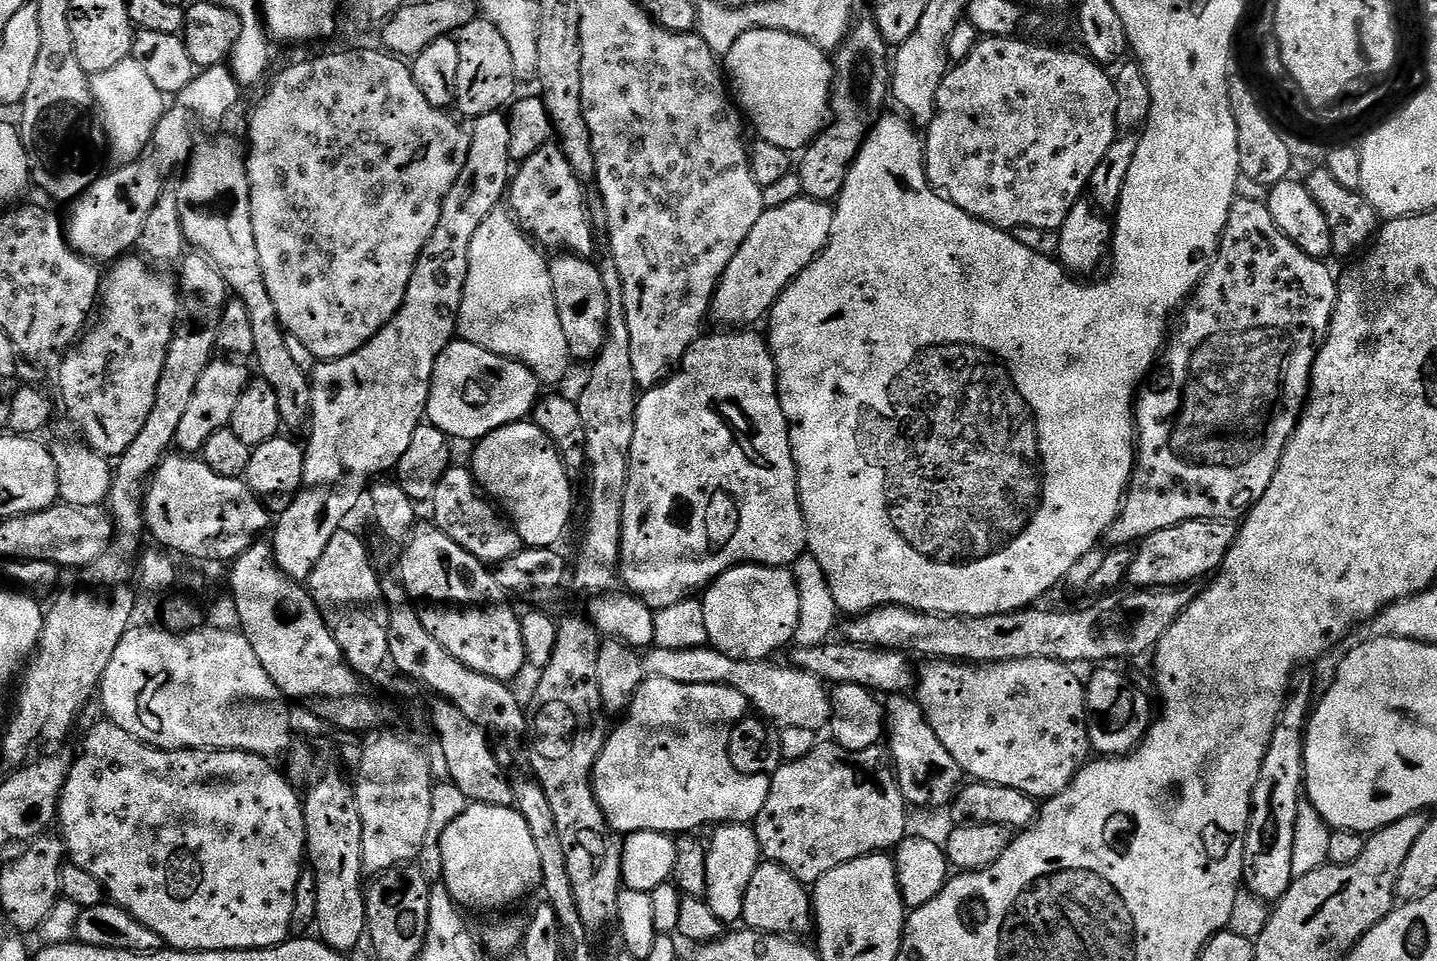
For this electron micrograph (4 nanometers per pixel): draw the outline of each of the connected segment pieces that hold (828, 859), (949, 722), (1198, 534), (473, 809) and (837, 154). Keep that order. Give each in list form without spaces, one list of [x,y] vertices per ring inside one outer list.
[[[817,742],[814,750],[810,750],[810,754],[806,754],[806,758],[798,758],[797,760],[781,763],[780,769],[771,773],[772,781],[770,782],[770,794],[766,798],[766,806],[762,806],[762,810],[754,822],[761,857],[765,861],[782,866],[790,874],[794,874],[794,878],[798,878],[801,884],[805,886],[815,884],[818,878],[822,878],[822,874],[830,874],[830,870],[834,870],[834,866],[842,866],[846,862],[854,862],[854,858],[869,856],[872,852],[887,853],[889,850],[895,849],[896,845],[902,843],[904,837],[909,835],[910,832],[910,828],[908,828],[908,812],[910,813],[910,808],[902,794],[900,784],[896,781],[895,771],[890,767],[890,753],[887,747],[877,746],[875,748],[867,748],[864,752],[848,752],[841,744],[835,742],[827,743]]]
[[[1022,658],[1021,660],[1007,660],[1001,664],[969,664],[954,660],[929,659],[924,669],[919,669],[918,679],[914,684],[914,699],[924,712],[924,717],[930,722],[934,734],[938,734],[938,742],[950,750],[954,762],[958,762],[961,773],[968,772],[973,781],[981,780],[987,784],[1010,786],[1010,790],[1022,790],[1022,794],[1033,796],[1038,802],[1049,800],[1057,796],[1076,777],[1077,772],[1089,763],[1090,745],[1088,742],[1088,707],[1084,697],[1085,685],[1075,676],[1073,669],[1067,664],[1051,660],[1050,658]]]
[[[1187,520],[1178,526],[1170,526],[1166,530],[1158,530],[1145,540],[1139,541],[1132,561],[1128,567],[1127,583],[1136,590],[1149,588],[1179,588],[1191,585],[1192,580],[1199,576],[1208,578],[1219,569],[1220,563],[1226,558],[1230,546],[1236,541],[1237,525],[1223,520]]]
[[[485,804],[467,805],[465,812],[460,812],[444,828],[444,833],[440,836],[440,868],[444,871],[442,882],[446,890],[454,898],[454,902],[459,904],[461,909],[469,910],[473,908],[476,912],[492,912],[495,908],[508,908],[515,900],[520,900],[523,896],[528,896],[532,891],[539,889],[542,884],[542,858],[538,858],[538,845],[534,843],[534,834],[530,834],[530,826],[526,826],[526,818],[517,812],[515,807],[507,808],[506,806],[486,806]]]
[[[868,18],[855,25],[845,36],[843,44],[834,52],[834,83],[830,89],[830,123],[824,131],[803,149],[801,160],[798,160],[798,175],[802,182],[804,196],[809,200],[822,200],[832,202],[839,197],[842,186],[850,174],[853,162],[860,152],[868,133],[872,131],[872,125],[876,123],[878,117],[885,111],[884,99],[887,101],[890,96],[890,48],[884,43],[882,34],[878,30],[875,19]]]

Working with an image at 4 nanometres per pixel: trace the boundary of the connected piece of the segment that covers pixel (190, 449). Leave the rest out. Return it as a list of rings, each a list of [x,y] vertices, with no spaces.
[[[216,358],[202,370],[202,378],[198,378],[198,387],[190,397],[186,415],[178,425],[175,447],[184,454],[203,453],[206,438],[214,434],[214,430],[229,427],[234,418],[234,406],[238,406],[238,398],[250,379],[250,373],[243,359]]]

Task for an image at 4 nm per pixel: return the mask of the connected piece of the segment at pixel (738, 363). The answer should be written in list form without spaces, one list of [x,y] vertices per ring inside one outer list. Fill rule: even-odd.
[[[716,330],[713,336],[701,335],[688,348],[688,353],[664,383],[647,389],[636,401],[634,442],[630,446],[630,466],[626,502],[622,510],[622,542],[620,543],[619,579],[633,596],[647,602],[655,610],[674,606],[674,602],[691,597],[707,589],[723,572],[740,564],[764,564],[767,568],[795,565],[808,547],[806,522],[800,505],[800,487],[796,484],[796,463],[792,457],[788,419],[782,414],[780,395],[776,385],[776,367],[767,339],[756,330]]]

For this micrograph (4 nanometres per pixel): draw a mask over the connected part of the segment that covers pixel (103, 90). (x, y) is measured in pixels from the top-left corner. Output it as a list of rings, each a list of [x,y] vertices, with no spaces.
[[[131,58],[118,62],[114,70],[99,72],[91,77],[92,93],[98,105],[98,116],[102,121],[102,132],[107,147],[117,156],[117,161],[131,162],[144,155],[144,149],[152,143],[158,122],[166,111],[165,93],[150,82],[146,70]]]

